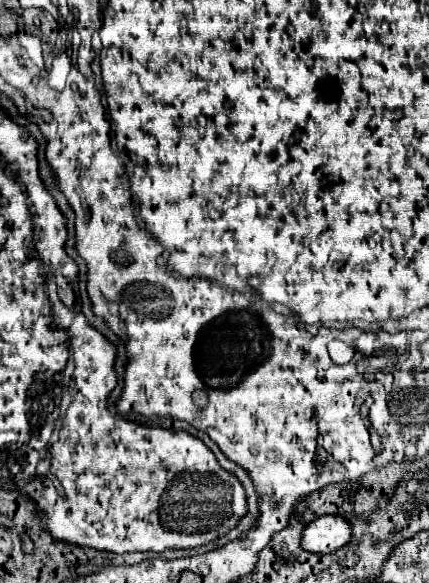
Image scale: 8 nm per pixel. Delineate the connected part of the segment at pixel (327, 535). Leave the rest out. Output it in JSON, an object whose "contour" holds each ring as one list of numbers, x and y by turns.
{"contour":[[322,516,310,522,302,534,302,548,308,552,334,552,344,548,352,538,350,522,344,516]]}

